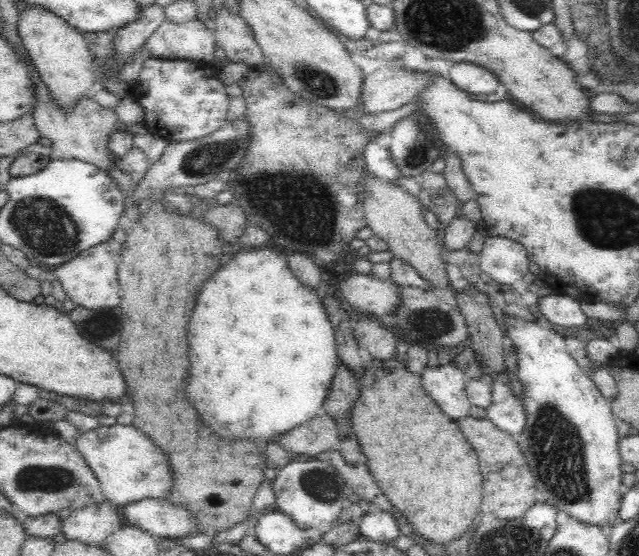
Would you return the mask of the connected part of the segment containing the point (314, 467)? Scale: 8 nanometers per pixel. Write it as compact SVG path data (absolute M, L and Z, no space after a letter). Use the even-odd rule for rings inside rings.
M321 457L304 462L290 461L280 467L272 480L272 489L278 510L288 514L295 524L303 529L337 521L339 513L351 504L347 499L347 486L339 476L338 470L329 463L328 459Z

